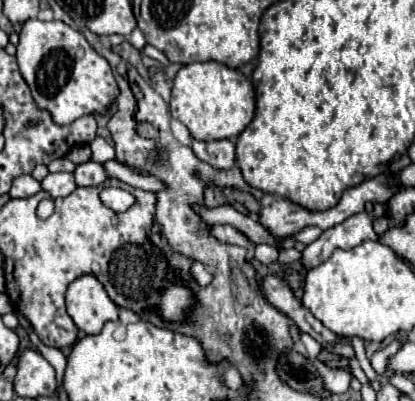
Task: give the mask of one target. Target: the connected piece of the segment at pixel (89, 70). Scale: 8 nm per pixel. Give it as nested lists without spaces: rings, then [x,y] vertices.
[[[26,20],[16,58],[36,106],[50,112],[54,124],[62,126],[88,114],[106,114],[120,96],[108,60],[102,58],[78,30],[64,22]]]

